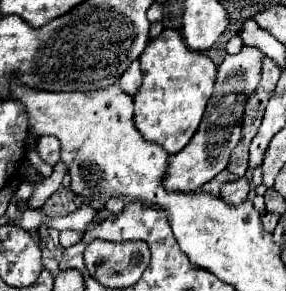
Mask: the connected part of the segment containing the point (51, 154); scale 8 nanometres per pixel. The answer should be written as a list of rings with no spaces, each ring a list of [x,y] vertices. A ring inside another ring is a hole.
[[[41,136],[37,140],[37,146],[35,146],[37,154],[51,166],[55,166],[59,162],[59,140],[55,140],[55,136]]]

